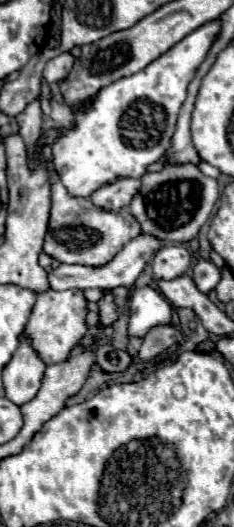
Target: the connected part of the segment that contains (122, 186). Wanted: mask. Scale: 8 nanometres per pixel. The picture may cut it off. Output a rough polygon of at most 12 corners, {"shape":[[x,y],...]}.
{"shape":[[118,179],[100,187],[94,205],[118,211],[138,193],[138,179]]}

